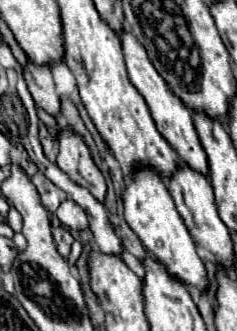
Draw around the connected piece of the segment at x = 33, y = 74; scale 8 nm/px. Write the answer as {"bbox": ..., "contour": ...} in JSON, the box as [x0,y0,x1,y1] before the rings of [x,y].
{"bbox":[25,60,59,116],"contour":[[[27,60],[25,66],[25,82],[37,106],[41,106],[51,116],[59,114],[59,96],[55,92],[55,84],[51,78],[51,70],[47,64],[33,64]]]}

